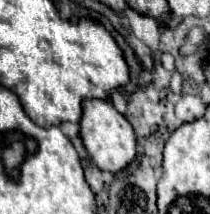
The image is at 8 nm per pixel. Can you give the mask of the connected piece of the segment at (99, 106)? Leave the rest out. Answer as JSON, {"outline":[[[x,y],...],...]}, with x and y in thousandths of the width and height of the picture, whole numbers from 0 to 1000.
{"outline":[[[410,467],[400,486],[400,533],[381,561],[381,636],[400,654],[400,682],[429,720],[429,738],[448,748],[448,766],[495,794],[495,804],[571,804],[600,776],[619,776],[657,720],[648,701],[648,626],[619,589],[619,570],[552,523],[552,505],[505,477],[505,467]]]}

